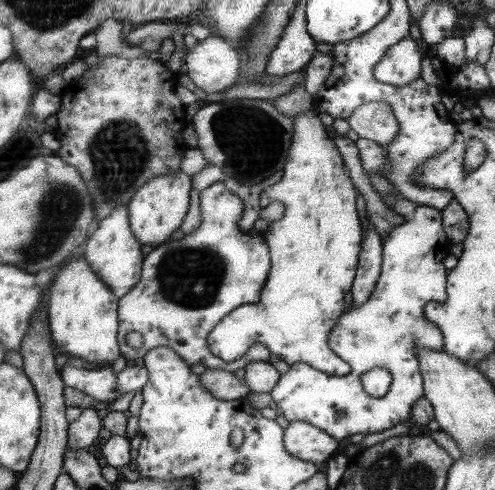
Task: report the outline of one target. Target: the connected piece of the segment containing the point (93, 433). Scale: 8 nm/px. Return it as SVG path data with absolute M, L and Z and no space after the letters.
M95 408L82 409L80 417L69 424L67 449L87 449L102 430L102 419Z

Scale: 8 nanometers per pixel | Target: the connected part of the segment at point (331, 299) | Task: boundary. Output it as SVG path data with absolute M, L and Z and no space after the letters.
M312 109L304 111L298 115L298 117L293 119L294 122L294 136L292 137L292 144L288 151L288 158L286 159L285 167L283 168L284 175L282 179L275 183L272 186L264 189L261 196L261 206L266 207L270 202L278 200L286 206L284 215L281 219L270 222L267 231L262 234L263 238L268 241L269 254L272 259L272 269L269 271L269 277L266 280L264 287L261 292L261 300L257 304L244 304L237 307L228 315L226 315L218 325L214 327L213 332L209 336L209 347L215 355L218 355L218 358L224 359L227 363L234 360L242 358L244 353L249 352L250 347L254 343L262 343L270 349L272 354L276 354L280 360L284 360L288 364L292 363L306 363L309 368L315 368L321 374L326 374L329 376L344 377L347 376L352 367L349 363L344 362L333 348L330 347L330 331L334 330L334 325L337 324L338 318L341 318L341 315L347 310L347 304L344 304L344 296L350 292L352 288L352 282L354 282L357 277L357 267L358 262L361 257L361 245L363 242L363 230L360 230L360 216L356 212L356 187L350 179L350 175L346 170L346 165L342 160L342 155L338 151L338 147L334 144L334 139L328 137L328 129L320 121L318 114L314 113Z

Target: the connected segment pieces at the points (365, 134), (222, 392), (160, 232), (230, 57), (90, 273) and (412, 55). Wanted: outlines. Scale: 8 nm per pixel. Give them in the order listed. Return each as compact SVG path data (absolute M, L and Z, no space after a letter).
M384 101L370 102L358 107L347 120L351 130L359 138L374 140L384 147L394 141L401 128L392 107Z
M206 370L202 375L201 383L214 397L223 401L242 399L250 393L250 387L245 380L237 378L233 372L226 370Z
M183 171L174 175L160 175L148 181L128 203L128 220L134 237L143 246L158 246L170 240L174 231L181 228L189 214L192 201L192 178Z
M221 37L206 38L186 53L182 72L187 73L209 99L238 84L242 55Z
M71 259L71 262L67 262L57 272L57 276L51 284L47 303L47 318L53 342L58 345L58 349L62 349L66 354L72 355L78 360L97 362L98 366L111 366L114 360L120 356L118 342L116 342L116 332L118 332L118 320L120 318L118 298L106 283L102 283L101 278L95 274L87 259Z
M406 36L388 51L386 56L374 67L378 82L392 86L404 86L420 78L422 54L412 36Z

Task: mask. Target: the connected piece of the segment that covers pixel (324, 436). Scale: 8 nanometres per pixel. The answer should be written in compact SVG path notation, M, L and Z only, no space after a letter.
M294 421L285 429L285 448L291 455L306 462L322 464L336 450L338 442L333 437L309 422Z

